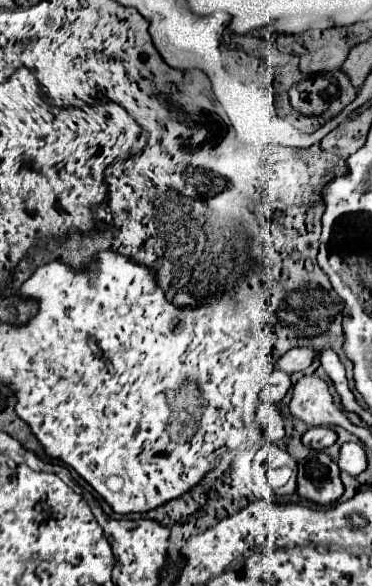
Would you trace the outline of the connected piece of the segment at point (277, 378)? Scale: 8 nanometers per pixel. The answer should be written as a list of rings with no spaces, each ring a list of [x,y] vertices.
[[[273,370],[267,384],[261,388],[259,392],[259,404],[263,402],[273,402],[277,404],[289,390],[291,386],[291,380],[289,380],[289,374],[281,372],[281,370]]]

